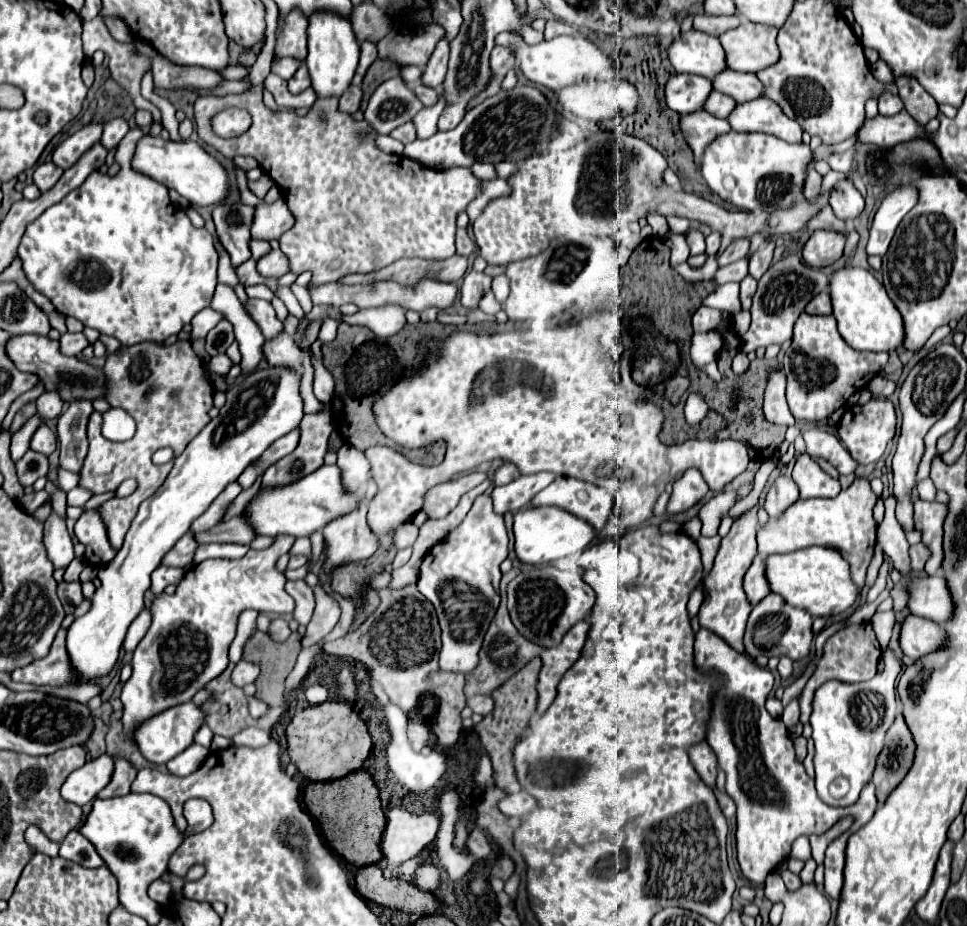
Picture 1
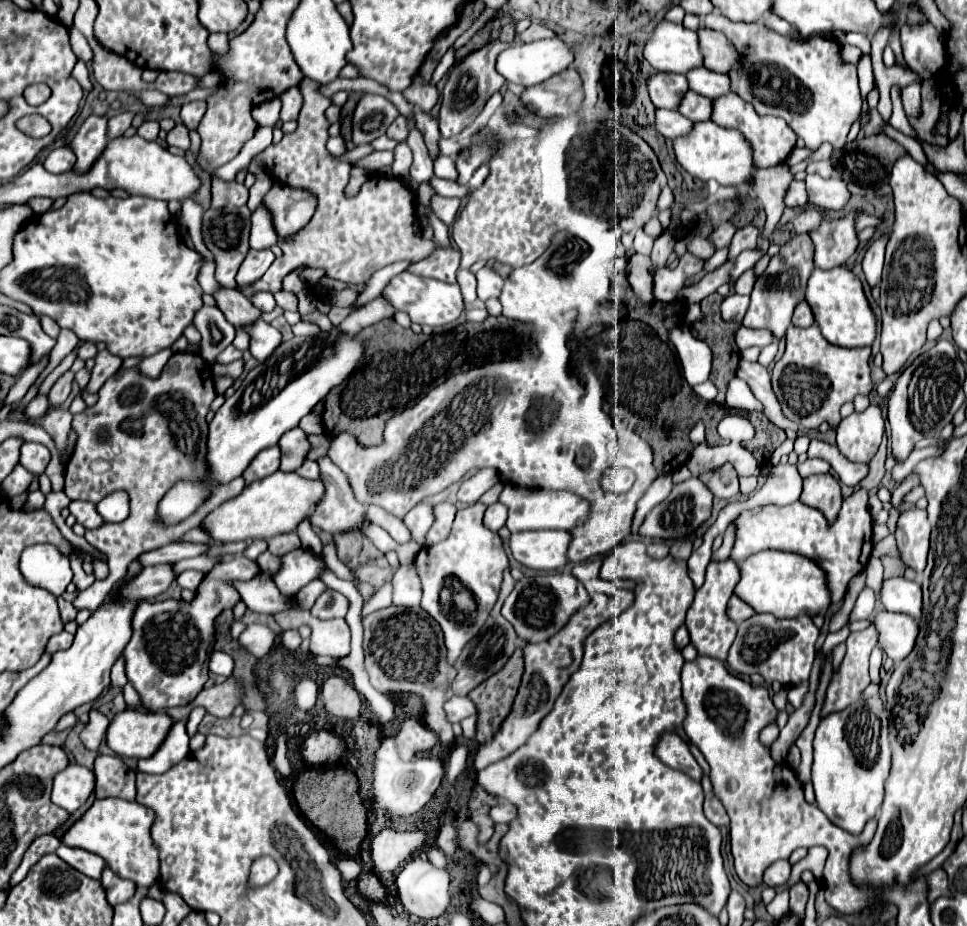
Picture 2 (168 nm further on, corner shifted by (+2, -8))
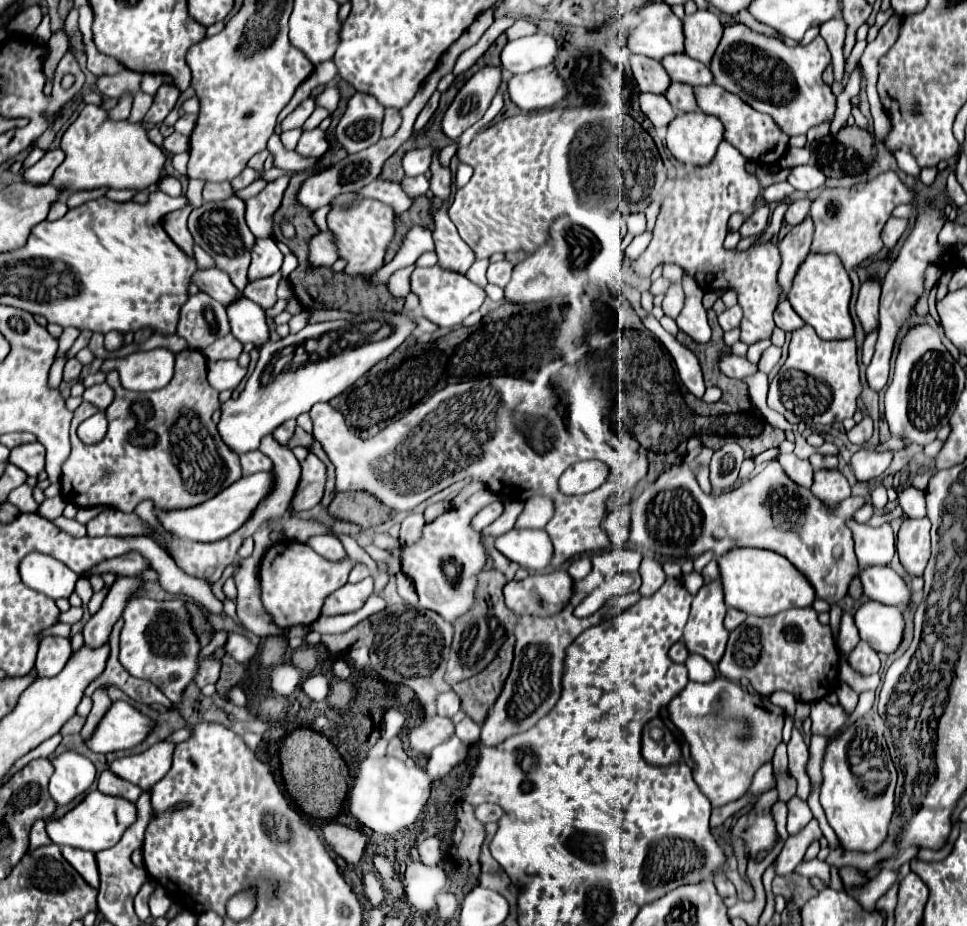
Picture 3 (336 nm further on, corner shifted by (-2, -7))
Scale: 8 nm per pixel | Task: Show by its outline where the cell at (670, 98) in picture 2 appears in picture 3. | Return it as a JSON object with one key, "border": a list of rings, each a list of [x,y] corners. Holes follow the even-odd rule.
{"border":[[[633,55],[631,67],[633,67],[635,81],[643,93],[663,95],[663,91],[667,91],[667,87],[671,87],[671,77],[667,75],[665,67],[659,61],[647,59],[641,55]]]}

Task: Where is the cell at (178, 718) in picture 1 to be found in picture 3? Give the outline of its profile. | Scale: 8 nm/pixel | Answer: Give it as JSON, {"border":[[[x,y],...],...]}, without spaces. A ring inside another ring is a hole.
{"border":[[[117,701],[109,707],[87,745],[95,753],[127,751],[143,743],[153,727],[155,723],[147,715],[125,701]]]}

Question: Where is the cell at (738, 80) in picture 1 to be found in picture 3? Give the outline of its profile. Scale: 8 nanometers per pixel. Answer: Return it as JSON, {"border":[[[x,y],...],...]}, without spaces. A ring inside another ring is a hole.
{"border":[[[679,53],[679,55],[669,55],[663,59],[663,67],[667,69],[667,73],[671,75],[673,81],[679,81],[679,83],[687,83],[691,87],[697,87],[697,85],[711,85],[713,79],[711,79],[711,69],[695,59],[691,59],[689,55],[685,53]]]}

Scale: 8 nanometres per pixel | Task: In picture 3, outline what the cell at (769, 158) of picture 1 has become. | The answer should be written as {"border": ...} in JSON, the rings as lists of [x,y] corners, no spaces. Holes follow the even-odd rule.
{"border":[[[681,113],[667,127],[667,147],[679,163],[705,167],[723,141],[723,123],[713,115]]]}

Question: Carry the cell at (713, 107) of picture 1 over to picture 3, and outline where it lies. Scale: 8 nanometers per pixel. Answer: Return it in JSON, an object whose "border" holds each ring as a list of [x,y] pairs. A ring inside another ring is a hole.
{"border":[[[673,83],[669,87],[669,91],[665,93],[665,97],[669,99],[669,103],[679,111],[679,113],[685,113],[685,111],[695,111],[695,93],[693,93],[693,87],[691,85],[685,85],[685,83]]]}

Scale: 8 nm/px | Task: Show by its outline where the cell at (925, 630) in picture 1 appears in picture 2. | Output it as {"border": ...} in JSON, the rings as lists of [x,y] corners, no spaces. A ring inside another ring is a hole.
{"border":[[[877,612],[871,624],[877,628],[879,648],[893,662],[907,658],[907,654],[915,646],[917,636],[917,622],[911,616],[895,612]]]}

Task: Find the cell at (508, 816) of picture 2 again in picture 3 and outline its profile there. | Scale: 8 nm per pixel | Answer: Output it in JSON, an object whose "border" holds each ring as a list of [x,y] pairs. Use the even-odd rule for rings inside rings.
{"border":[[[479,805],[479,807],[475,807],[475,817],[483,823],[497,821],[501,815],[503,815],[503,809],[499,805]]]}

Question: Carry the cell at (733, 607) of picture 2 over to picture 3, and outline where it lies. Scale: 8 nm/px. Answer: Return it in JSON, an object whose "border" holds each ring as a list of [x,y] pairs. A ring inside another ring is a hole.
{"border":[[[729,609],[729,611],[727,611],[727,617],[725,617],[725,627],[727,627],[729,631],[733,631],[733,629],[739,627],[745,619],[747,619],[747,613],[745,613],[745,611]]]}

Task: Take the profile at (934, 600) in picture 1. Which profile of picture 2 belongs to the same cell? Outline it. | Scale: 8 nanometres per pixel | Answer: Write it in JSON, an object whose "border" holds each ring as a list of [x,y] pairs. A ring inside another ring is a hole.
{"border":[[[887,578],[881,586],[881,602],[889,612],[909,614],[915,620],[921,618],[921,586],[907,578]]]}

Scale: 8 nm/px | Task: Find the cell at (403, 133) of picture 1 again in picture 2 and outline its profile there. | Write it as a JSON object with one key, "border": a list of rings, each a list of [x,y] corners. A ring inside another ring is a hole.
{"border":[[[399,116],[399,120],[395,120],[395,124],[389,126],[387,136],[397,140],[397,142],[403,142],[407,138],[407,126],[405,126],[405,118],[403,116]]]}

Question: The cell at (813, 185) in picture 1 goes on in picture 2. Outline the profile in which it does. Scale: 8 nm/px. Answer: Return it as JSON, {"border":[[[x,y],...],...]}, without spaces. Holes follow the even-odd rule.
{"border":[[[791,182],[785,194],[785,206],[795,208],[795,206],[805,206],[807,204],[807,192],[805,192],[805,182]]]}

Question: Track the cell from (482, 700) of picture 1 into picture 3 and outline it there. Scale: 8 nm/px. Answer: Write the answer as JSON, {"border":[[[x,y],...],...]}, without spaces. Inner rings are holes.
{"border":[[[447,691],[447,693],[439,695],[437,713],[441,717],[453,717],[459,711],[461,711],[461,699],[459,699],[459,695],[455,695],[455,691]]]}

